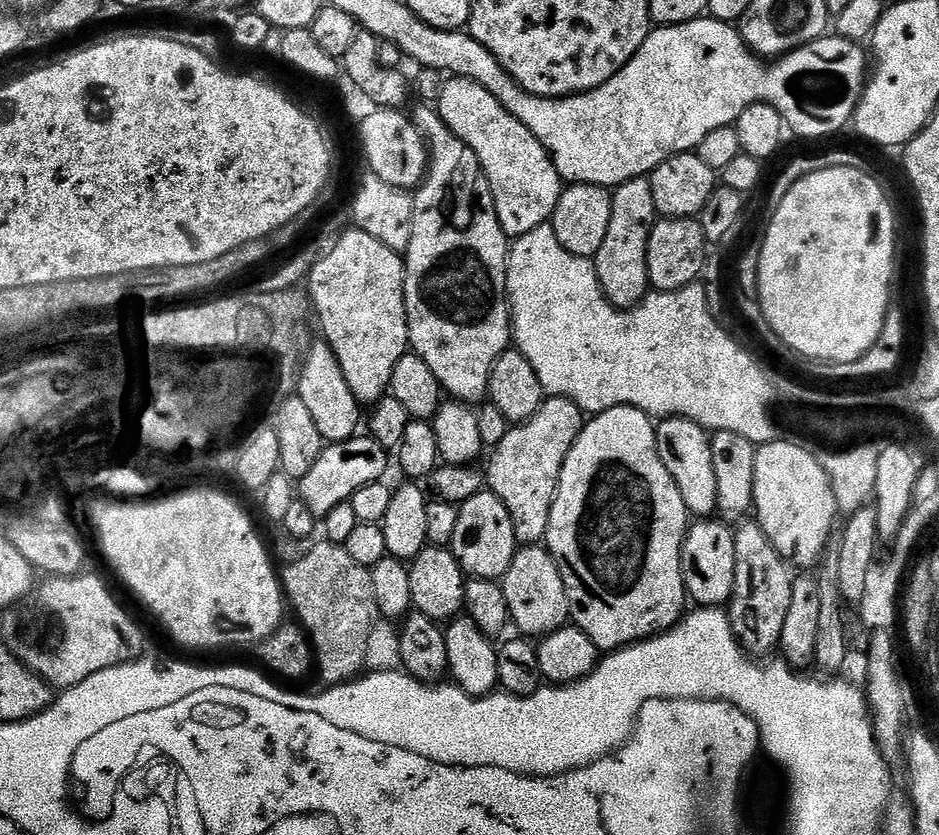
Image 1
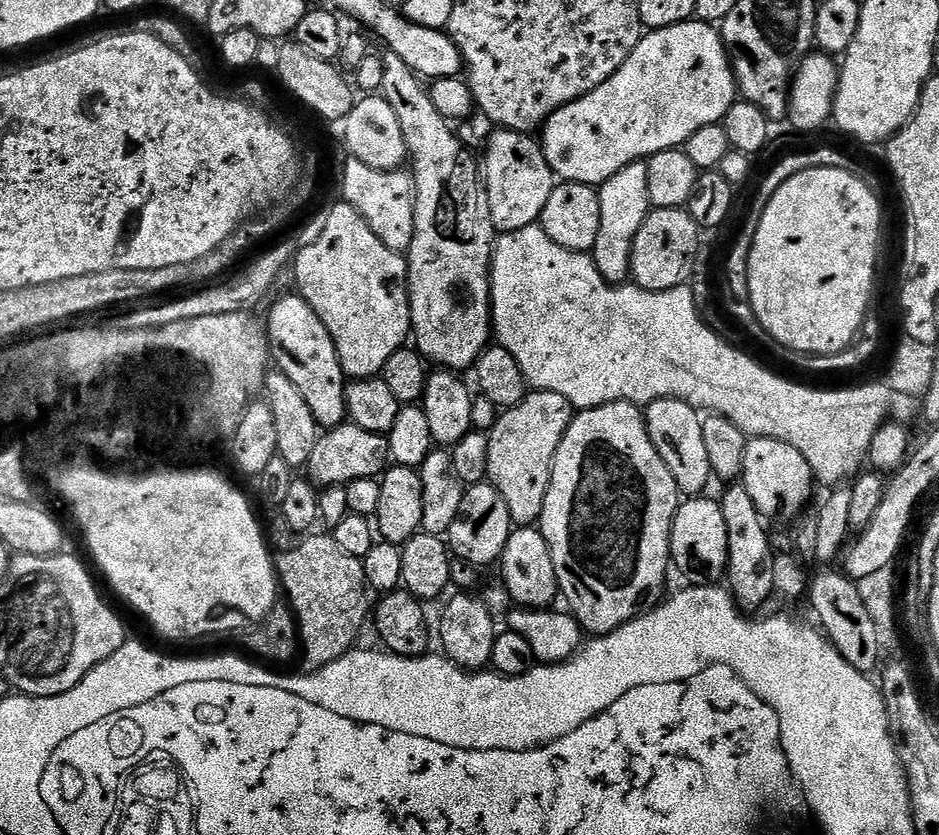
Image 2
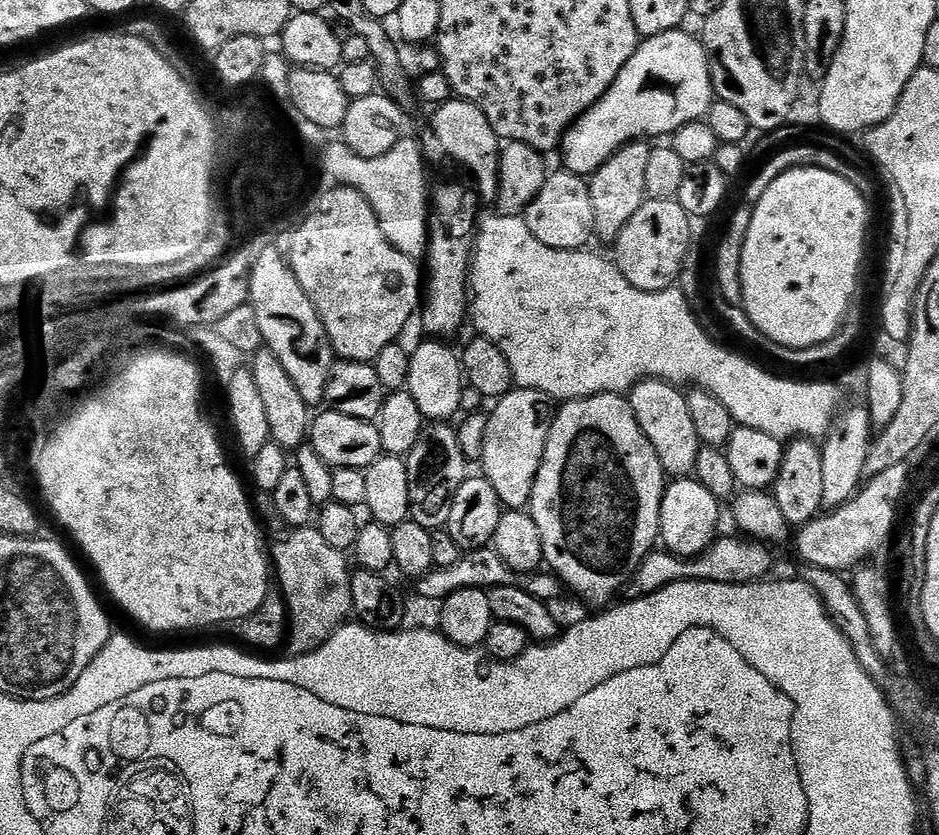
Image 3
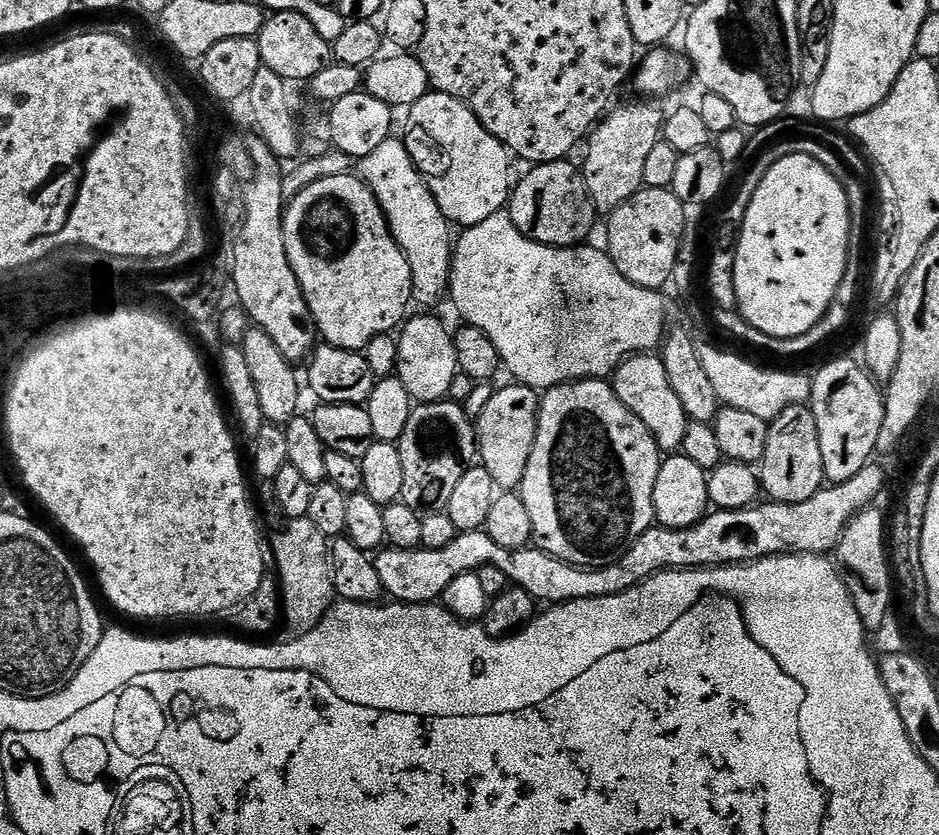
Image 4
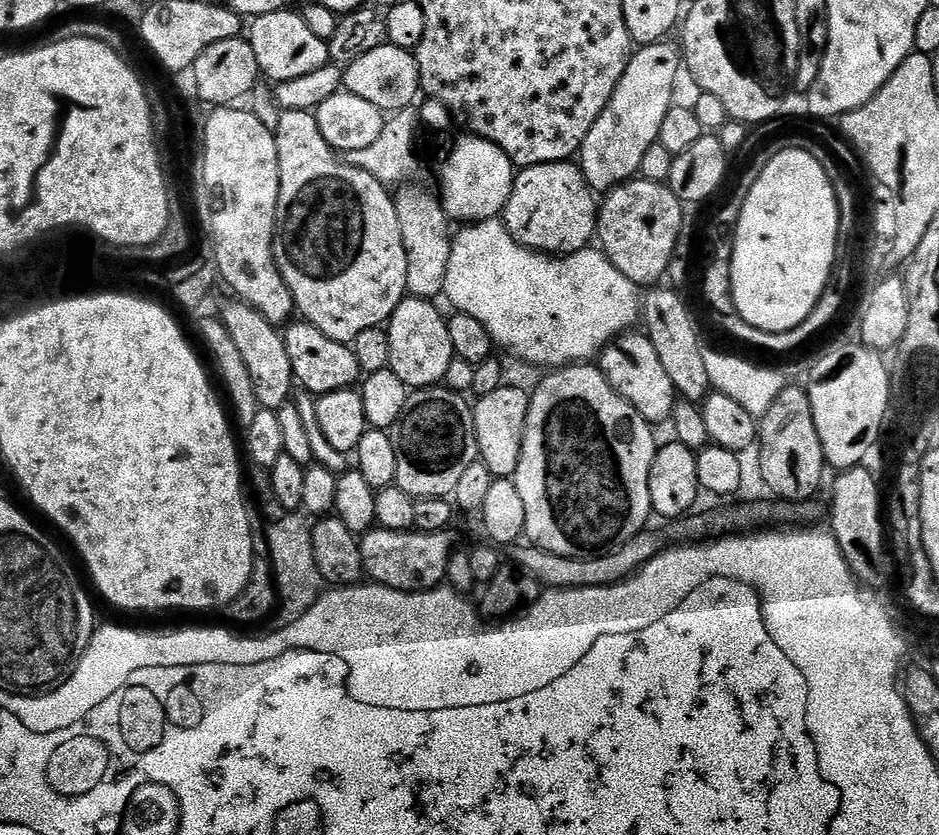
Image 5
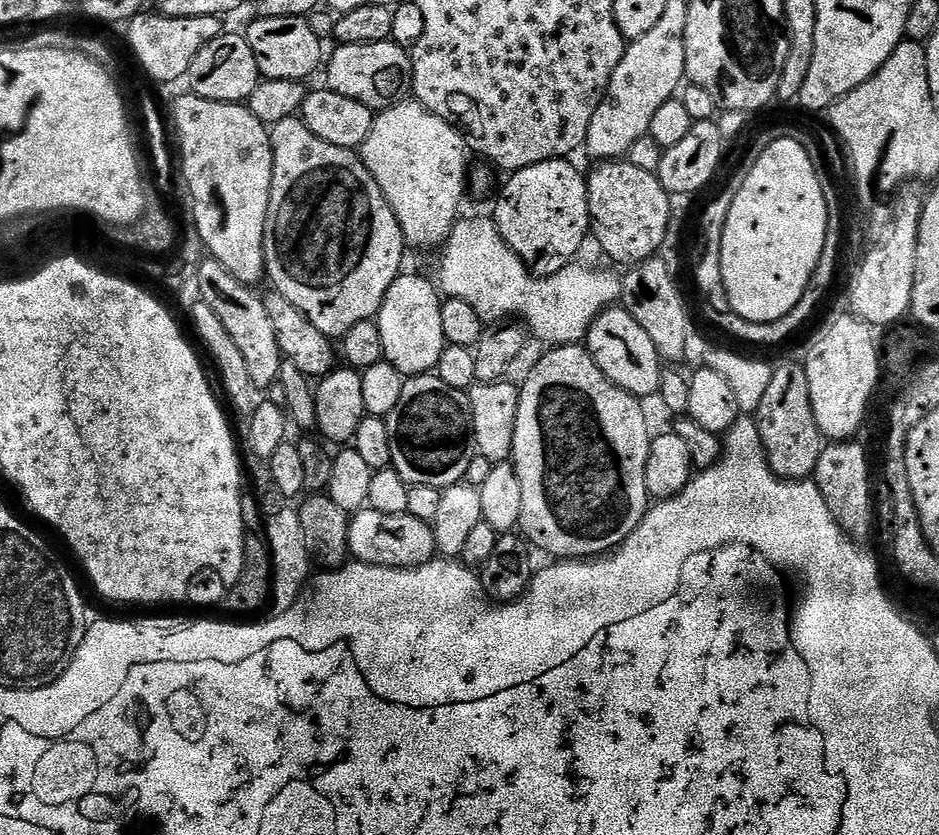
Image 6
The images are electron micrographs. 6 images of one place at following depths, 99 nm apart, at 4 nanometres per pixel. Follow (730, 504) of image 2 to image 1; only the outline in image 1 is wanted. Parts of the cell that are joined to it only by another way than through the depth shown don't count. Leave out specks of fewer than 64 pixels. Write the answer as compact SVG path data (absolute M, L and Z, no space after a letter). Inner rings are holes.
M748 518L735 525L734 590L726 611L736 640L749 657L767 657L767 652L779 645L782 626L785 625L786 614L790 609L794 579L793 573L788 571L789 565L782 559L780 552L774 550L770 538L766 538L755 519Z

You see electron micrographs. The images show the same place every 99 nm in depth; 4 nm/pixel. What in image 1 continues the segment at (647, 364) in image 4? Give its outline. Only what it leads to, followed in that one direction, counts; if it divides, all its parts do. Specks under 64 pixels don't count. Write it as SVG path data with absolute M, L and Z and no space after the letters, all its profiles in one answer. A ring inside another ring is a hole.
M669 416L656 424L658 454L686 502L686 510L693 517L708 518L716 512L718 481L714 478L714 461L710 458L710 436L702 426L681 416Z

